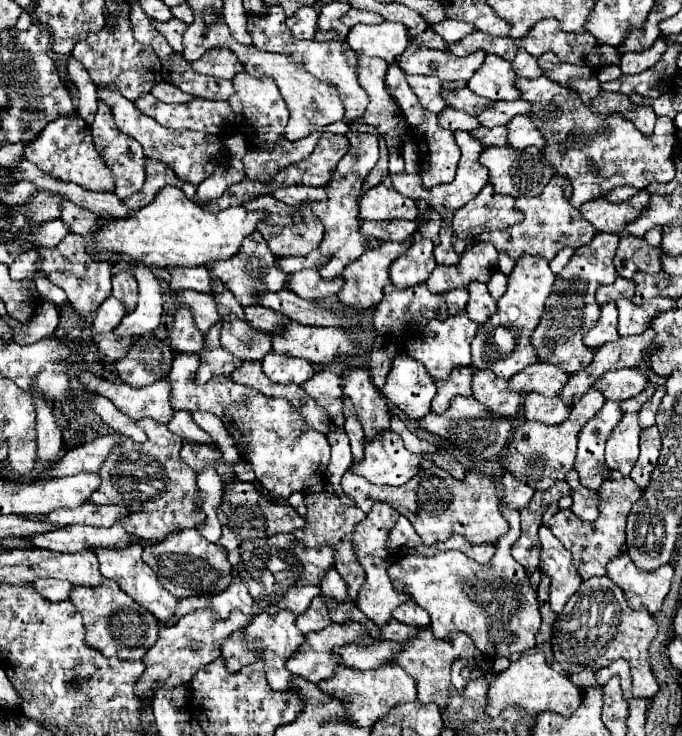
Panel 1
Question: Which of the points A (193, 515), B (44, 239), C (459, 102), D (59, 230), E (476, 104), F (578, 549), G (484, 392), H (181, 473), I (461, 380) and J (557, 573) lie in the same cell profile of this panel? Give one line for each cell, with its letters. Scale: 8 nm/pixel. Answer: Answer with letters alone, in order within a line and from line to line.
A H
B D
C E
F
G
I
J

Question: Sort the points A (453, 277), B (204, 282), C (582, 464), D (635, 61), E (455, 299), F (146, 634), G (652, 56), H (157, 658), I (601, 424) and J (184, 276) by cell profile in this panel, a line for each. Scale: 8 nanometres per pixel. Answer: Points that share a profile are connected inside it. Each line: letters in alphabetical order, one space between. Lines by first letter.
A
B J
C I
D G
E
F
H

